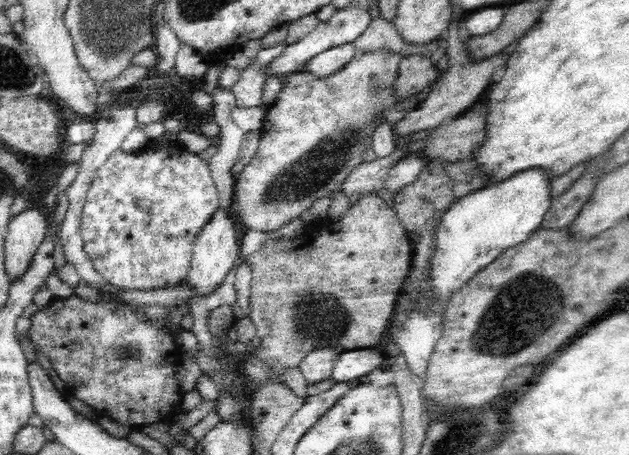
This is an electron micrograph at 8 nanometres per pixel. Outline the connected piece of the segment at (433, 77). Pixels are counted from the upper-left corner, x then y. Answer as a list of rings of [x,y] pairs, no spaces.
[[[422,53],[411,54],[399,62],[399,76],[394,82],[394,93],[398,102],[418,94],[430,84],[436,84],[442,78],[436,63],[430,61],[430,56]]]

